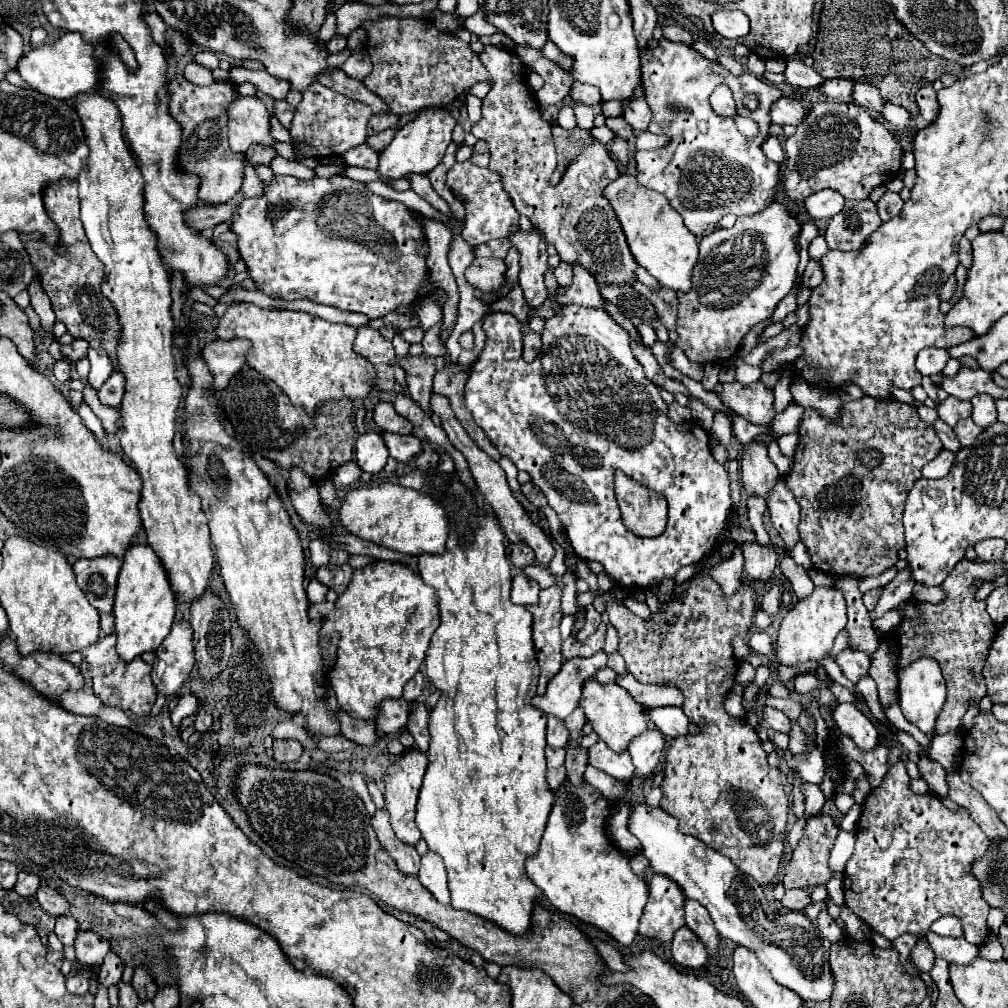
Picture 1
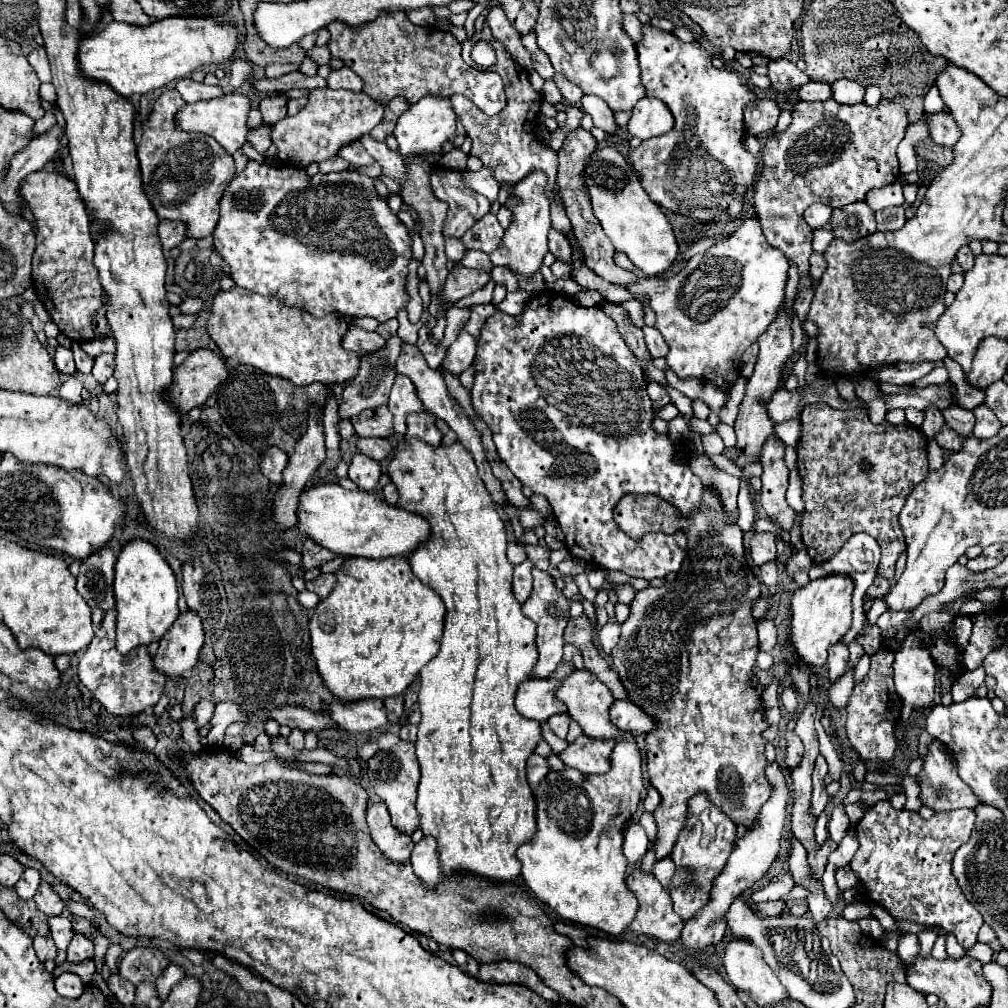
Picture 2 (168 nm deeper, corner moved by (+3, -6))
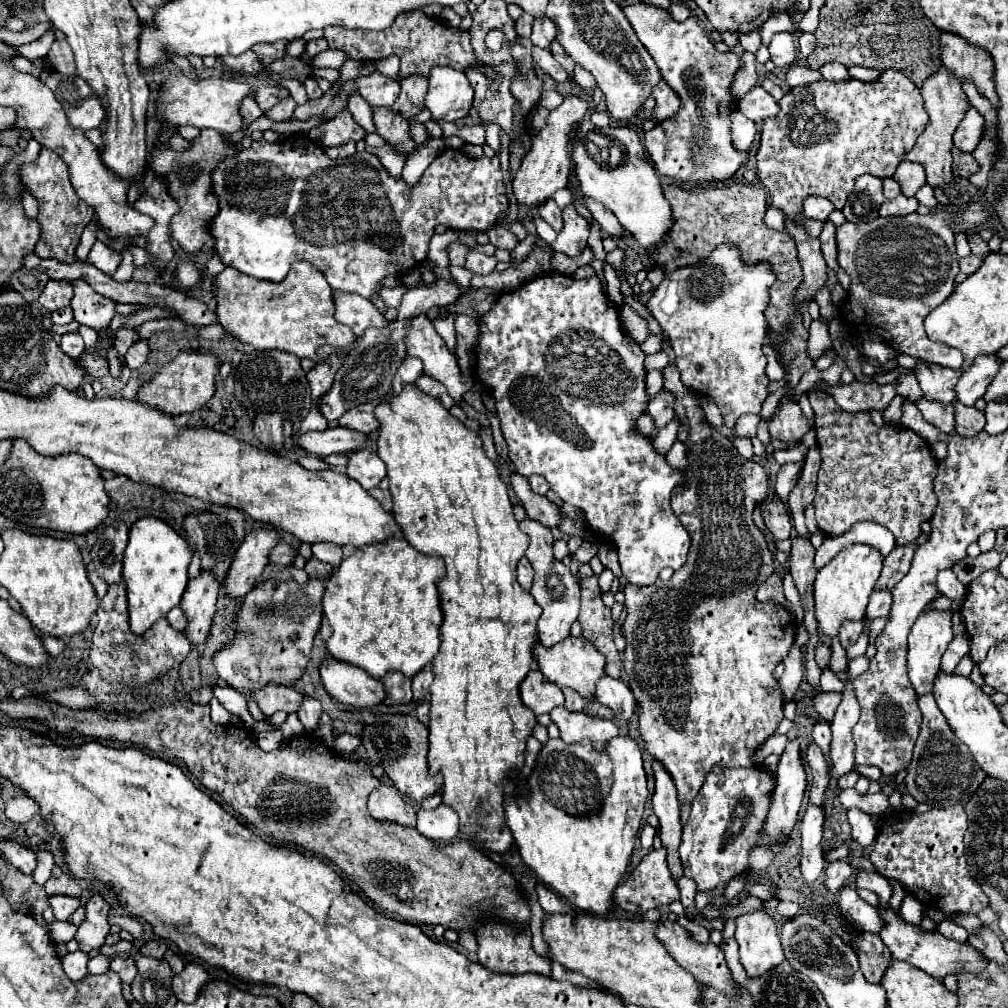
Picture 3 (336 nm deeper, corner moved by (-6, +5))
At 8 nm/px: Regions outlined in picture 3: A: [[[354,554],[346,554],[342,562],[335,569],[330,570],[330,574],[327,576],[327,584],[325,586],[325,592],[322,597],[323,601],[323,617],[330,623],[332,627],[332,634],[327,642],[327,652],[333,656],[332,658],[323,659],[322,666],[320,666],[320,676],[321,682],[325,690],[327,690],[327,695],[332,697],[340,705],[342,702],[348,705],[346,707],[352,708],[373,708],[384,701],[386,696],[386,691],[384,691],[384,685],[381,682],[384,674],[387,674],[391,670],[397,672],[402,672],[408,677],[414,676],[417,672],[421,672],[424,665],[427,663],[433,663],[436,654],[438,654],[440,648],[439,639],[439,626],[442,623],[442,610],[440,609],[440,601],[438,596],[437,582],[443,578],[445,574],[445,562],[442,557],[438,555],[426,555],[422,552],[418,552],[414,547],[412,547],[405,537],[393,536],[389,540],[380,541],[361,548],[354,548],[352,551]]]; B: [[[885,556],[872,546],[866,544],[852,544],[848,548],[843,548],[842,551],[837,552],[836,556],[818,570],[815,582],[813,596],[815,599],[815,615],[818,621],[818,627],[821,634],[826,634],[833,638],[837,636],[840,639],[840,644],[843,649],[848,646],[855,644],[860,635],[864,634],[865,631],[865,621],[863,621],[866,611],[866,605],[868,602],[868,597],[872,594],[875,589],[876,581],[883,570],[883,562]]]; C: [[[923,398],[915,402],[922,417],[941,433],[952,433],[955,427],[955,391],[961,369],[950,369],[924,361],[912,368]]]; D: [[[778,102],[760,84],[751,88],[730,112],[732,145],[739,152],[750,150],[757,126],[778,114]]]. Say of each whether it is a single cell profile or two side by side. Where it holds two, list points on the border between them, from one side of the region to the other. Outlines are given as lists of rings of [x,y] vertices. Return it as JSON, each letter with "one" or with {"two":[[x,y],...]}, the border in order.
{"A":{"two":[[333,657],[357,665],[374,678],[380,679]]},"B":{"two":[[862,621],[846,619],[839,626],[837,635]]},"C":{"two":[[923,397],[925,396],[942,403],[953,403]]},"D":{"two":[[738,106],[738,110],[746,118],[757,124]]}}

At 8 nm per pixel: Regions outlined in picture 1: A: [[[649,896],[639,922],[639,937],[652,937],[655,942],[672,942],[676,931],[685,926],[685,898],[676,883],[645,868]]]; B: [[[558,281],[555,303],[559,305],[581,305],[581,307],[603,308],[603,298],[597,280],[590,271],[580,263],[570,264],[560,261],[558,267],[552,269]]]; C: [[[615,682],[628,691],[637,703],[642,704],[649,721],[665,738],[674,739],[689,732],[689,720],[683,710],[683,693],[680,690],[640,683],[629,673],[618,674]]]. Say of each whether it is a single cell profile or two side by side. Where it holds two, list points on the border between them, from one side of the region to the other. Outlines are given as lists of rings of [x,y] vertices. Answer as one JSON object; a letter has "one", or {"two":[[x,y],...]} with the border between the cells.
{"A":"one","B":{"two":[[573,264],[570,284],[559,287]]},"C":{"two":[[642,704],[645,703],[650,706],[672,704],[682,708]]}}

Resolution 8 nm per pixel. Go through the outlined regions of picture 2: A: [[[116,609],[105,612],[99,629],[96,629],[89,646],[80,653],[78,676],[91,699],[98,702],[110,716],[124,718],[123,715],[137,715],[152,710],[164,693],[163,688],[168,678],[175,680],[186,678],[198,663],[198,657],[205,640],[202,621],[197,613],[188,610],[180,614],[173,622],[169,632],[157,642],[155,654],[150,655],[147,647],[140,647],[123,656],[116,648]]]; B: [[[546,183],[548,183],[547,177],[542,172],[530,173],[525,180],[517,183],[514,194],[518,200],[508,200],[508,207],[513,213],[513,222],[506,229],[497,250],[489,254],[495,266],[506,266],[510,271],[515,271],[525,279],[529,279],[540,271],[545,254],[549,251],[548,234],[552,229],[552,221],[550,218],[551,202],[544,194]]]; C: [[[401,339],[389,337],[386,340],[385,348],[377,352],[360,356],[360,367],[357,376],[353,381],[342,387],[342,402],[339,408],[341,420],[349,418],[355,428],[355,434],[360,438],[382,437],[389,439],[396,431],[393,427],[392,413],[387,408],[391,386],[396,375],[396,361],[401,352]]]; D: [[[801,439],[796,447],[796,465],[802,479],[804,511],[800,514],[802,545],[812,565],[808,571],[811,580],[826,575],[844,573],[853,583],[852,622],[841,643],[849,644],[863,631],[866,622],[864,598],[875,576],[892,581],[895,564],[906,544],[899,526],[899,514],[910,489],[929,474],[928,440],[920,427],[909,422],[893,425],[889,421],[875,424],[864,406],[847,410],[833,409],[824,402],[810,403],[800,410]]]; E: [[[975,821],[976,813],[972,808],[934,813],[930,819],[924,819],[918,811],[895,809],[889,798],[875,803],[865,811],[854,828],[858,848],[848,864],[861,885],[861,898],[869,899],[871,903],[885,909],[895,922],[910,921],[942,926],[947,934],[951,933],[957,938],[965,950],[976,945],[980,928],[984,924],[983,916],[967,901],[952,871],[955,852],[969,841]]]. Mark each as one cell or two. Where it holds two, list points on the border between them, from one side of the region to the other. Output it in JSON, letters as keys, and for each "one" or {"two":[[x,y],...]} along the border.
{"A":{"two":[[153,655],[151,658],[153,667],[166,679]]},"B":"one","C":{"two":[[385,405],[365,408],[349,418]]},"D":{"two":[[813,564],[824,563],[853,534],[861,531],[870,534],[879,544],[877,575]]},"E":"one"}

